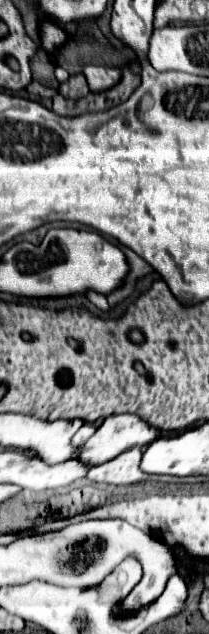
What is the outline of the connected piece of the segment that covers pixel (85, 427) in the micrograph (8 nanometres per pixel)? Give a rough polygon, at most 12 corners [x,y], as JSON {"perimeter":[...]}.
{"perimeter":[[85,422],[72,438],[73,445],[83,444],[96,428]]}

